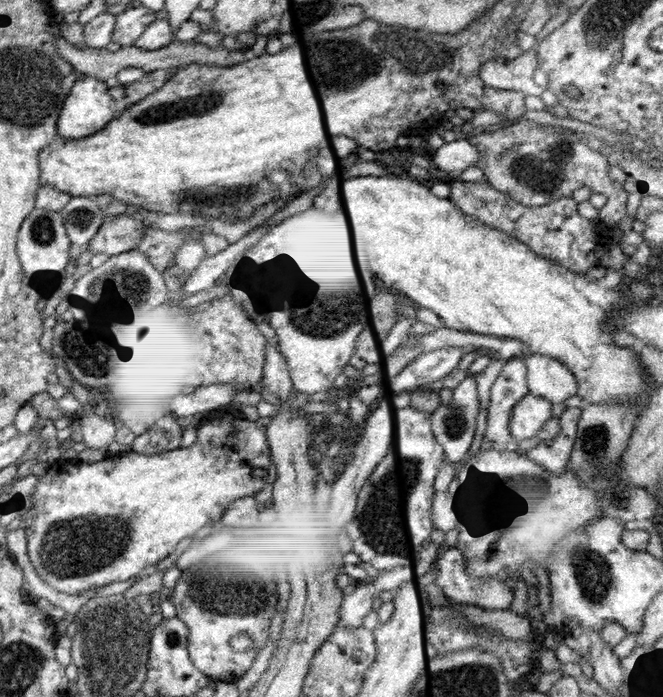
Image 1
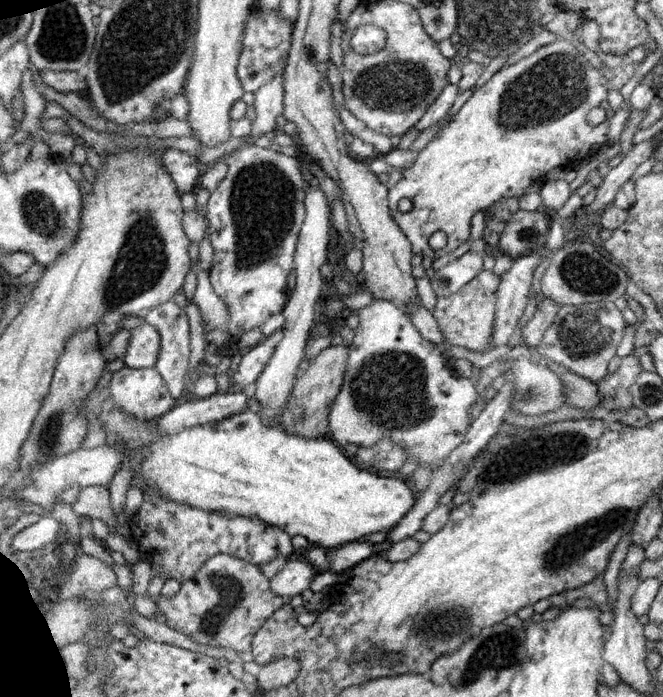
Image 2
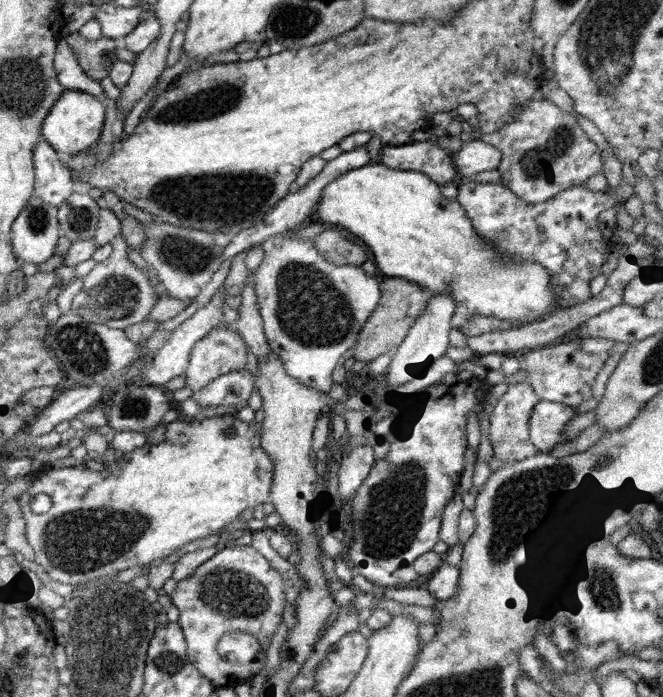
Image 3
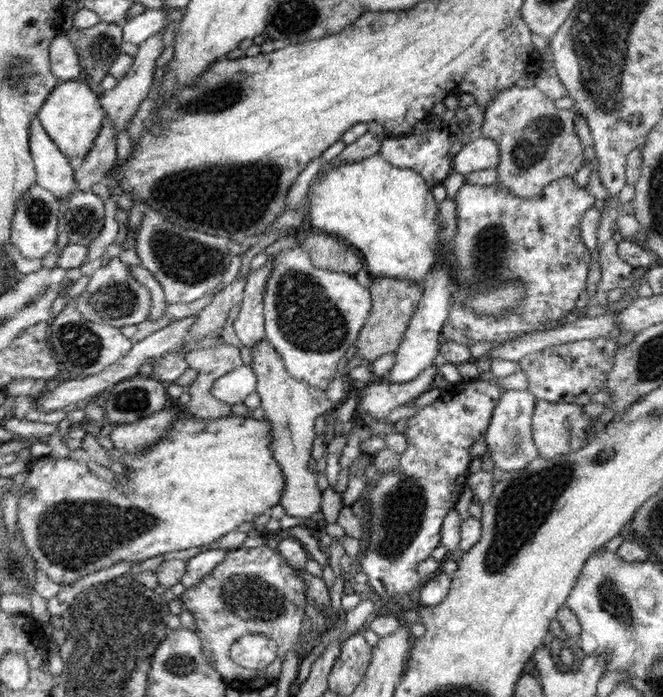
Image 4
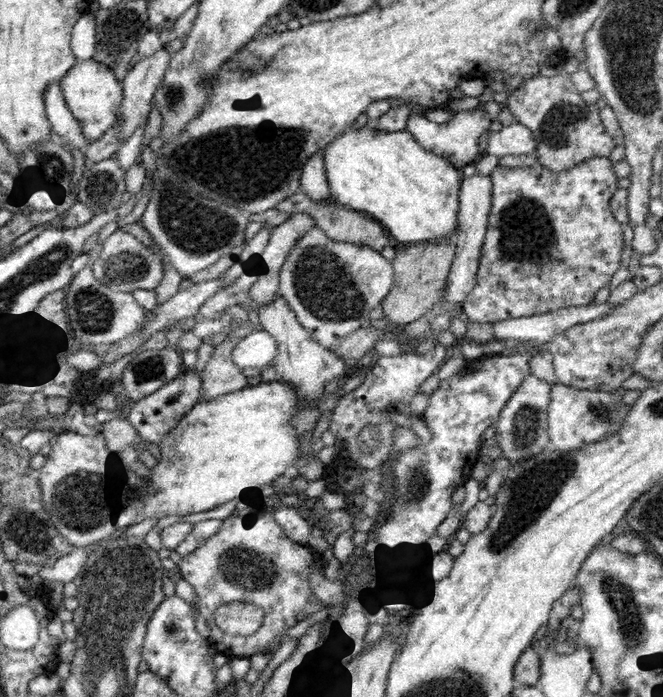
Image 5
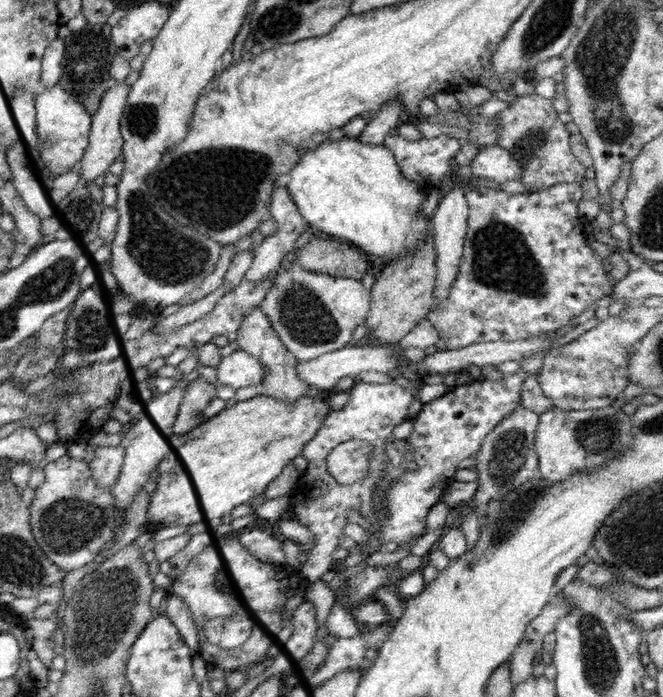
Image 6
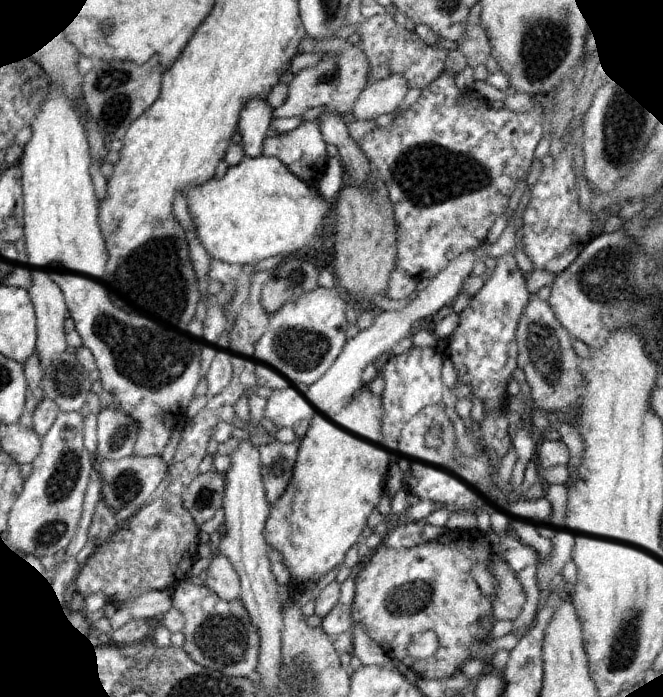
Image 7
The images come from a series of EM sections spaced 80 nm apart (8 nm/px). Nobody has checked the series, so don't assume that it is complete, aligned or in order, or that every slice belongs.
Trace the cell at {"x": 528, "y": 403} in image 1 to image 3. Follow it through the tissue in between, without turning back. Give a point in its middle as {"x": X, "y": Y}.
{"x": 548, "y": 421}

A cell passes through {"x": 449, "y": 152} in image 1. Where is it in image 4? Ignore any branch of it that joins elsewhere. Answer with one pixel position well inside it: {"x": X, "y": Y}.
{"x": 480, "y": 154}

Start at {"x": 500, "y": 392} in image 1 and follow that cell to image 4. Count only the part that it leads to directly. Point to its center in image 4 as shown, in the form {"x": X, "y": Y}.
{"x": 509, "y": 439}

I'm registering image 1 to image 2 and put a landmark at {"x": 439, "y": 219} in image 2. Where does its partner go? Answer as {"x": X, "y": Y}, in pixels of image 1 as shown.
{"x": 226, "y": 450}

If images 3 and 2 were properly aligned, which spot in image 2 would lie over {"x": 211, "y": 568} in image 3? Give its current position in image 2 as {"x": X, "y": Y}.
{"x": 418, "y": 103}

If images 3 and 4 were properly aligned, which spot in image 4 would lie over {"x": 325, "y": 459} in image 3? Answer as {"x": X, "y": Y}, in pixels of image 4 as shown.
{"x": 327, "y": 463}

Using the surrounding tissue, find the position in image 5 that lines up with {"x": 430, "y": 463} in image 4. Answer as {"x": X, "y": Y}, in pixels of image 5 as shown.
{"x": 440, "y": 437}

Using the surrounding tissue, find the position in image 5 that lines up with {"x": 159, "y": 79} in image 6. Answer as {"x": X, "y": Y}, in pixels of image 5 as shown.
{"x": 194, "y": 56}

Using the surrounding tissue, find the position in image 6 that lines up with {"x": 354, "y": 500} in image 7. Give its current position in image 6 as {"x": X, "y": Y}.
{"x": 237, "y": 485}

